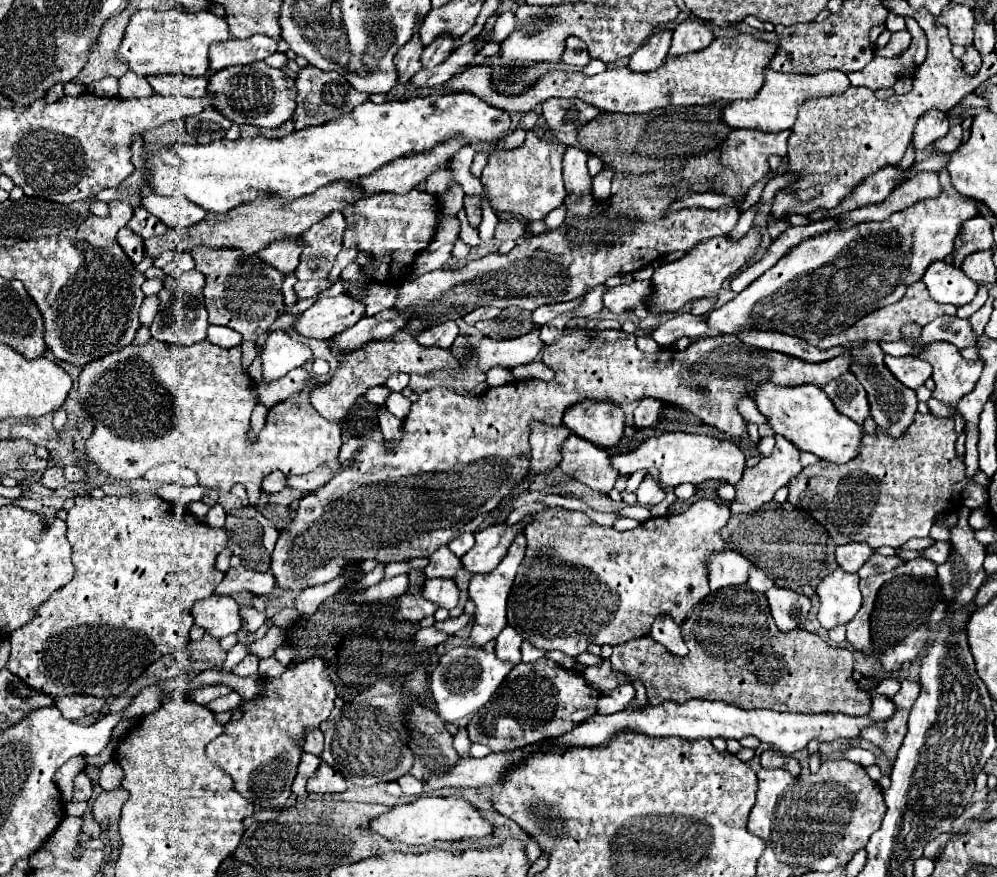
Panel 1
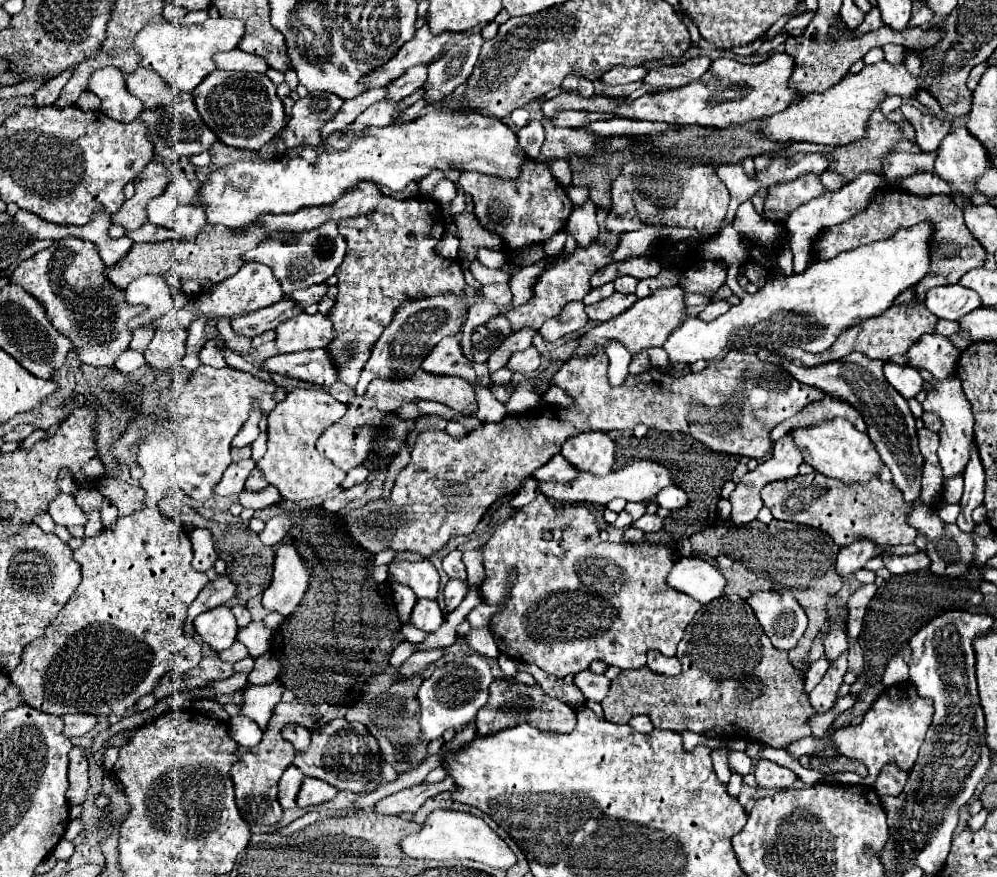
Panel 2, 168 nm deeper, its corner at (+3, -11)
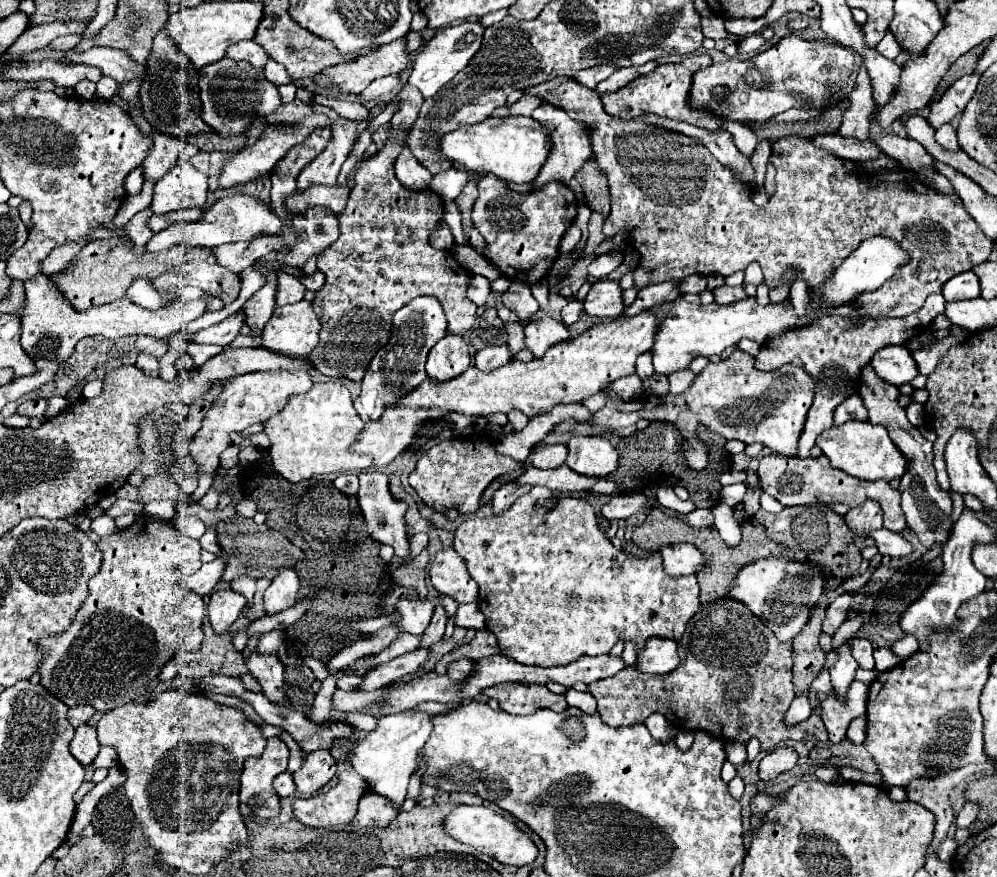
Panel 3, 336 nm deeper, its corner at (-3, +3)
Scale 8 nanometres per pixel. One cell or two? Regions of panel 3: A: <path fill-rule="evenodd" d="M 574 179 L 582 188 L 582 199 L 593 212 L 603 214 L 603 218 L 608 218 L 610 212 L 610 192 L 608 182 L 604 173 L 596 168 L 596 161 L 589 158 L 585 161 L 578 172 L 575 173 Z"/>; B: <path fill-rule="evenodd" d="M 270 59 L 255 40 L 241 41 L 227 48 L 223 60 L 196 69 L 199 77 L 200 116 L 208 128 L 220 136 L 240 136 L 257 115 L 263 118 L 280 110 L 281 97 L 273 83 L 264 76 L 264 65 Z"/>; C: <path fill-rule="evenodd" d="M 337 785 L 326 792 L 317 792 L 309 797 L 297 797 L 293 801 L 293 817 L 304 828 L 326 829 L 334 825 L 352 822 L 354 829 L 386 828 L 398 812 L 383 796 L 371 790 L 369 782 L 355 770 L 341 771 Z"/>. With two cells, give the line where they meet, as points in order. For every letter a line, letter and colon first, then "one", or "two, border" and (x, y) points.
A: one
B: two, border (225, 56), (237, 61), (246, 60), (256, 67), (263, 68)
C: two, border (370, 791), (358, 801), (352, 821)

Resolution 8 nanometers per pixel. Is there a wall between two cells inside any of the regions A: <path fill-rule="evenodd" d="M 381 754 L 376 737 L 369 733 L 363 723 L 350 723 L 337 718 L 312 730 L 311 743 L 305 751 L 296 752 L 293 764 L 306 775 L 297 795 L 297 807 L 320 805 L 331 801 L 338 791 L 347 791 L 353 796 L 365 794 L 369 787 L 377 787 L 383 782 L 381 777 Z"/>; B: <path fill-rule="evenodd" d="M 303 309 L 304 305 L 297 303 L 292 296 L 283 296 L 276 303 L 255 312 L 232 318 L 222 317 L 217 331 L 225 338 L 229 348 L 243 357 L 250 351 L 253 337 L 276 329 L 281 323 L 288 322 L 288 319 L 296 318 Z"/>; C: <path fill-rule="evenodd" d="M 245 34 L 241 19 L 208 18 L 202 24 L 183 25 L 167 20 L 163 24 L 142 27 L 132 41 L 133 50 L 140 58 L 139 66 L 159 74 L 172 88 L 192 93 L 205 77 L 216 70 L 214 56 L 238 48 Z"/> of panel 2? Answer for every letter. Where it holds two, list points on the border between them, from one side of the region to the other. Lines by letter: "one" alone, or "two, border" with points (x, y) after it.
A: two, border (306, 776), (314, 776), (325, 780), (338, 790)
B: two, border (231, 318), (229, 321), (230, 326), (236, 332), (251, 338)
C: one

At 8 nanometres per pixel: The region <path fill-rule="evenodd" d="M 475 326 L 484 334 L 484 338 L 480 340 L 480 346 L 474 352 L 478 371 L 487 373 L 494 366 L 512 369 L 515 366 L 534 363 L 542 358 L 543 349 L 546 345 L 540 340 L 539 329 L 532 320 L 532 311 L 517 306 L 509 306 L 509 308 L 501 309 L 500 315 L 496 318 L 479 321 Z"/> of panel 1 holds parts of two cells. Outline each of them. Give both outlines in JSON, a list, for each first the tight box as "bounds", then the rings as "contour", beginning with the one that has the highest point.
[{"bounds":[475,306,538,341],"contour":[[[517,306],[503,308],[496,318],[479,321],[475,326],[484,337],[496,341],[524,336],[538,328],[532,320],[532,311]]]},{"bounds":[474,328,546,373],"contour":[[[538,328],[524,336],[502,341],[484,337],[479,345],[474,352],[474,358],[477,360],[477,370],[484,373],[494,366],[512,369],[534,363],[542,358],[543,349],[546,347],[540,340]]]}]

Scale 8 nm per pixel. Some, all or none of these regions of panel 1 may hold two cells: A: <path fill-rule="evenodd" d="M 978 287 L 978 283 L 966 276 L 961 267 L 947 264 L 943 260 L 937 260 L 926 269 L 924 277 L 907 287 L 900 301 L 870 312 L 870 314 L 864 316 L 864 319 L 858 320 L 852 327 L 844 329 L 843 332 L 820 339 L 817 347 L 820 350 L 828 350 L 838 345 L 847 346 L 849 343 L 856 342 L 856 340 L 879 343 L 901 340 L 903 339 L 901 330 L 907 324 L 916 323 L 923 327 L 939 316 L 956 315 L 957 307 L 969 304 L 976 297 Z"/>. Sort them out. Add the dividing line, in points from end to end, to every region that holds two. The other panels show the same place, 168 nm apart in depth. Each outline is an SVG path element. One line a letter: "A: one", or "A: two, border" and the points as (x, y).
A: two, border (921, 279), (927, 292), (934, 300), (952, 304), (956, 307)

